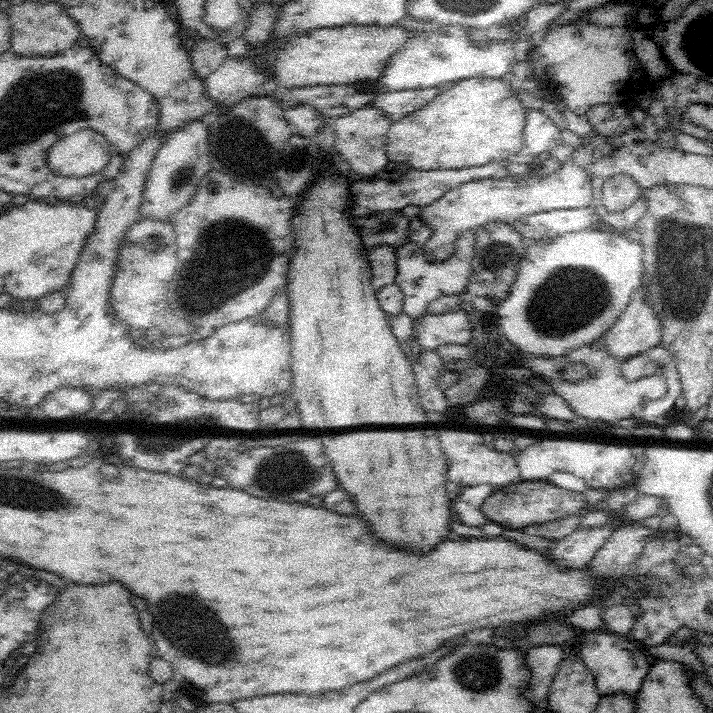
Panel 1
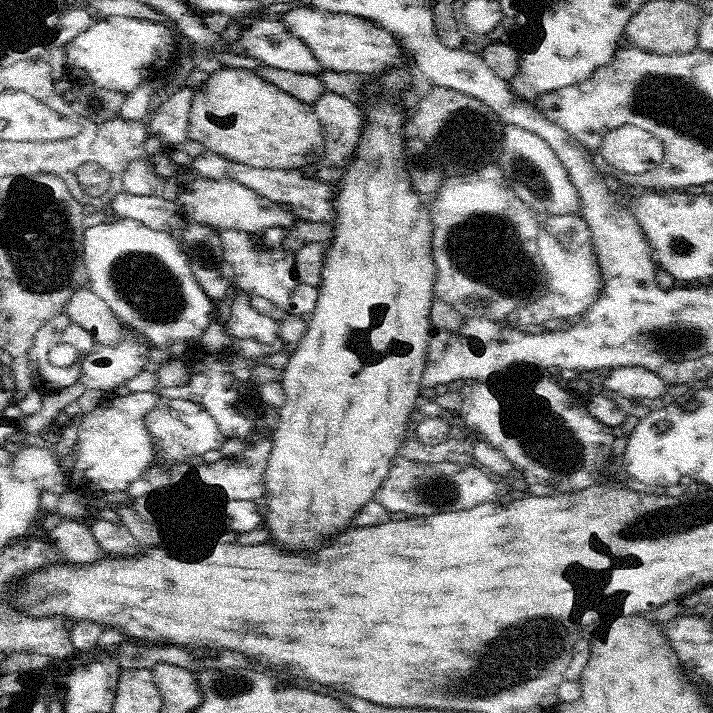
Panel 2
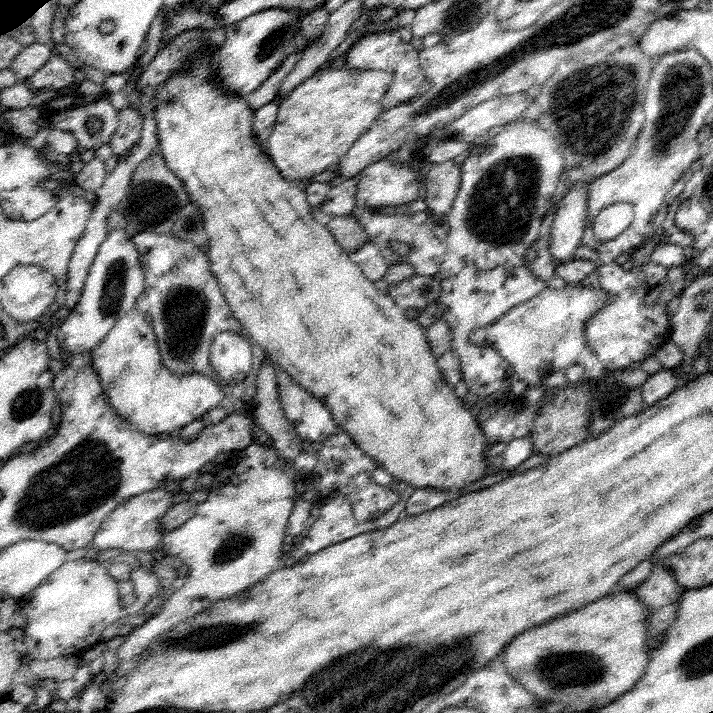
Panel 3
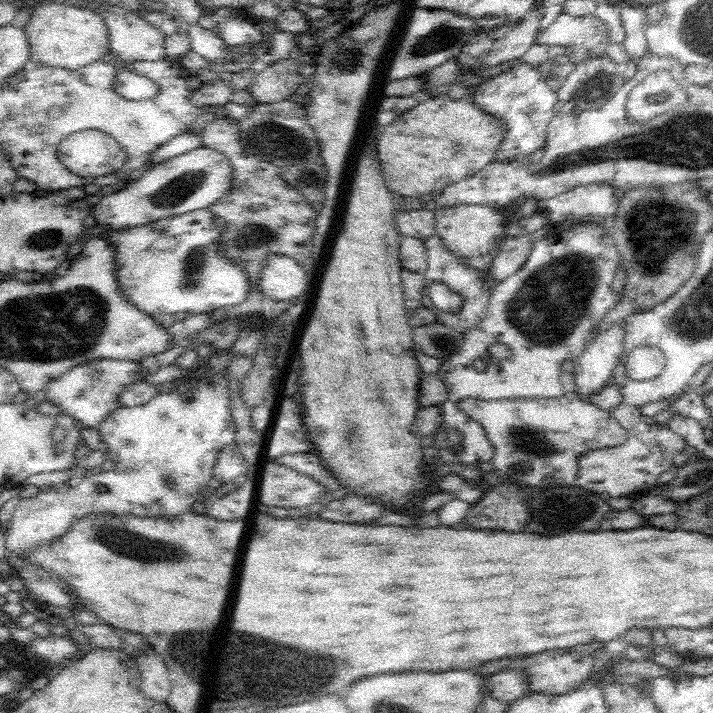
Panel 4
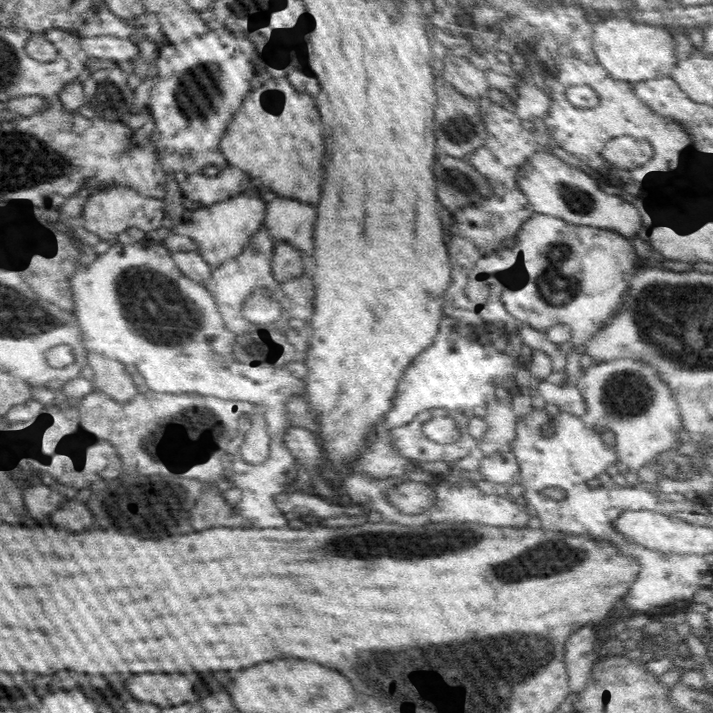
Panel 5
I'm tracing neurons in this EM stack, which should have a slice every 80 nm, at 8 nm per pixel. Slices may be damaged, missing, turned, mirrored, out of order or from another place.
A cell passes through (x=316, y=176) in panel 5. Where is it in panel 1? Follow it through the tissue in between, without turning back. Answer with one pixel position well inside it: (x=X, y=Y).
(x=478, y=121)

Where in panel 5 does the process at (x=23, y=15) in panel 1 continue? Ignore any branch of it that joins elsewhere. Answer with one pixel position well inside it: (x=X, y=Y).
(x=631, y=52)

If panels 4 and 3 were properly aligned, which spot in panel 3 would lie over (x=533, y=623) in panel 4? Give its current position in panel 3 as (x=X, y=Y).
(x=646, y=524)

